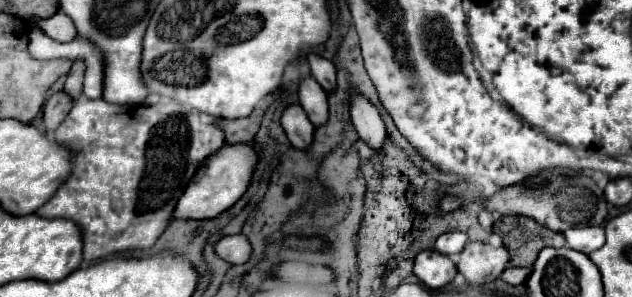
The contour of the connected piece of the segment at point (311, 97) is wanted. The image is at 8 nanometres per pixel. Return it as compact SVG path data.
M312 77L304 79L300 83L298 95L300 95L300 105L304 107L308 119L314 123L314 127L326 125L326 121L328 121L328 95L316 83L316 79L312 79Z

